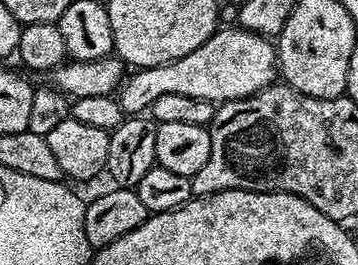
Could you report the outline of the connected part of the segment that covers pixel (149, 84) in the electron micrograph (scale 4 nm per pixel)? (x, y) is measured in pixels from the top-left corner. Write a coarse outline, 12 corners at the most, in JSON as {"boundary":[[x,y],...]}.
{"boundary":[[232,24],[117,91],[139,116],[176,93],[214,104],[277,78],[277,50]]}

